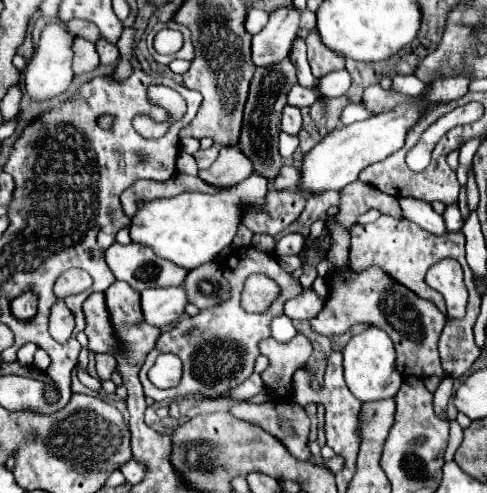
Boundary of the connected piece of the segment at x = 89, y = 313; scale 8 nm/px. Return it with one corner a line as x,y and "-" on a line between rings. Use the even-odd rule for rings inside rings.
96,292
90,294
82,304
84,316
86,316
86,336
88,336
88,348
94,352
112,352
114,348
114,336
112,326
108,322
108,310
104,304
104,294

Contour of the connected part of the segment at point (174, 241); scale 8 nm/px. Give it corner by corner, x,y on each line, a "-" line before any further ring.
254,172
242,184
226,188
218,194
186,192
172,198
138,200
138,210
130,218
130,238
132,242
150,246
156,256
166,258
180,268
192,270
204,262
214,260
216,254
232,244
236,226
240,224
238,206
262,206
266,196
264,180
264,176

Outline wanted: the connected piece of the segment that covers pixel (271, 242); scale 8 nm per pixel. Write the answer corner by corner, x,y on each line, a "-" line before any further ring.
254,234
254,236
252,236
251,247
271,253
275,248
275,240
268,234

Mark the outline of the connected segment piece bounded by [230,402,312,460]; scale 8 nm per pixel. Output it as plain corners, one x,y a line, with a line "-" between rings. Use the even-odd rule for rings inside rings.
238,402
230,408
232,416
244,418
252,424
258,424
268,434
282,440
292,456
298,460
312,460
312,452
308,448
308,428
310,418
300,404
286,402
286,404
246,404

